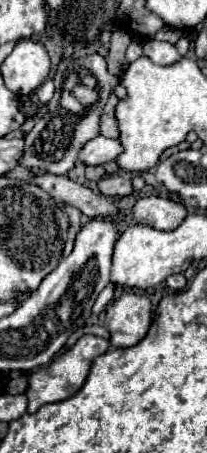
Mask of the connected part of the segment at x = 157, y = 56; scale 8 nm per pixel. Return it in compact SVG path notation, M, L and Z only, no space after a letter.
M154 38L144 40L142 48L144 48L144 56L148 56L152 62L162 64L162 66L168 66L170 62L176 62L180 58L180 54L174 46L170 46L168 42L154 40Z

